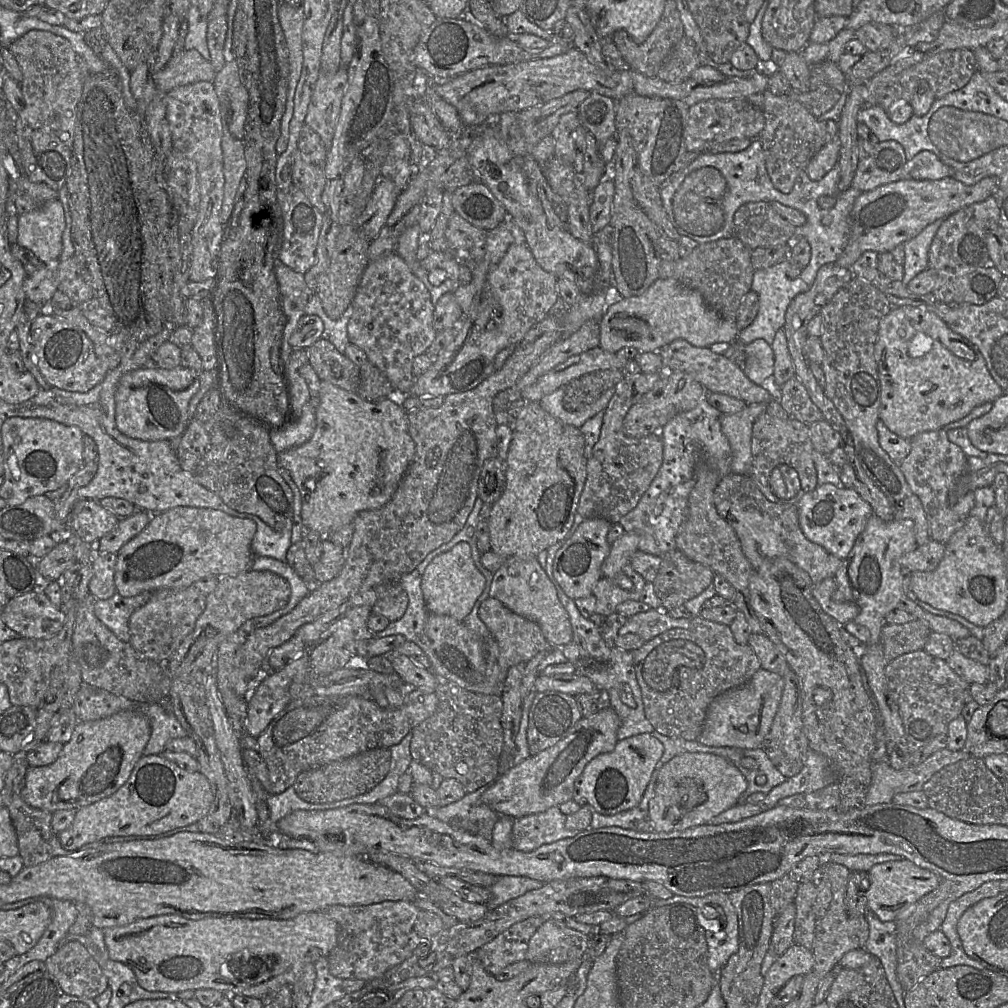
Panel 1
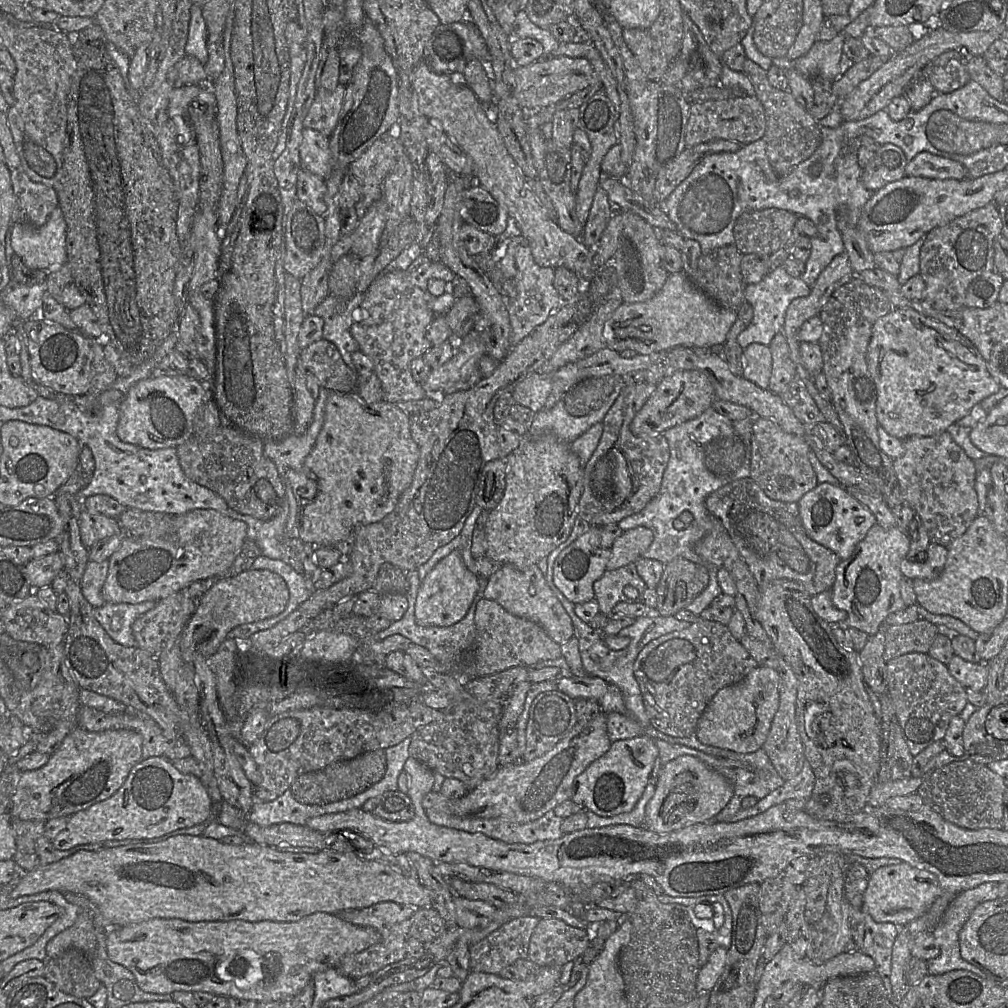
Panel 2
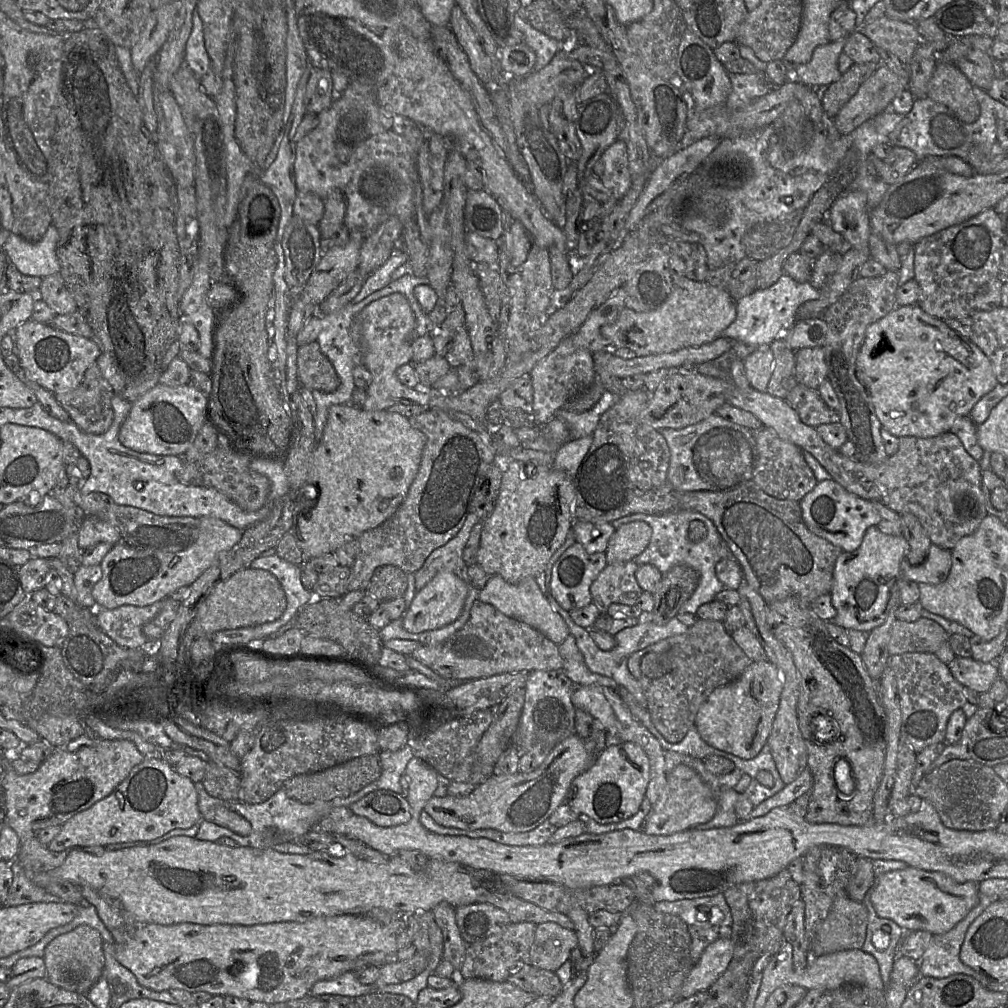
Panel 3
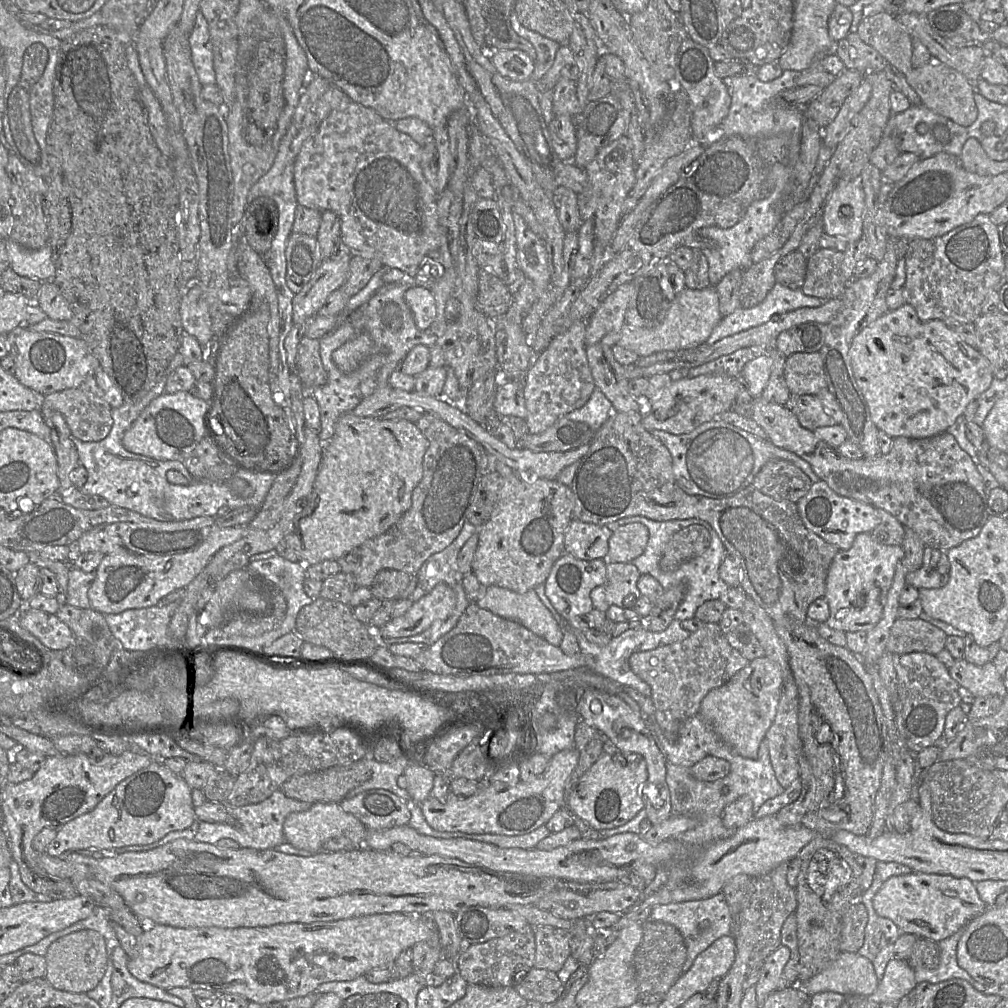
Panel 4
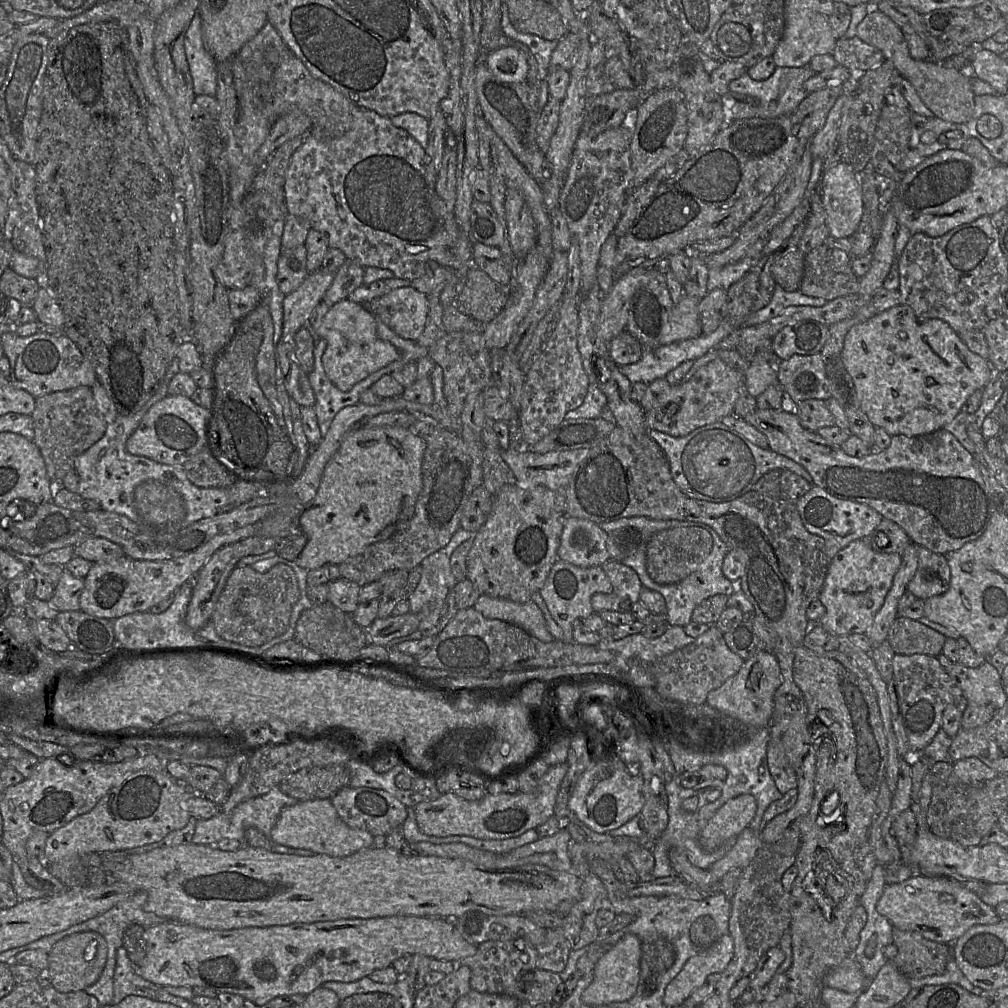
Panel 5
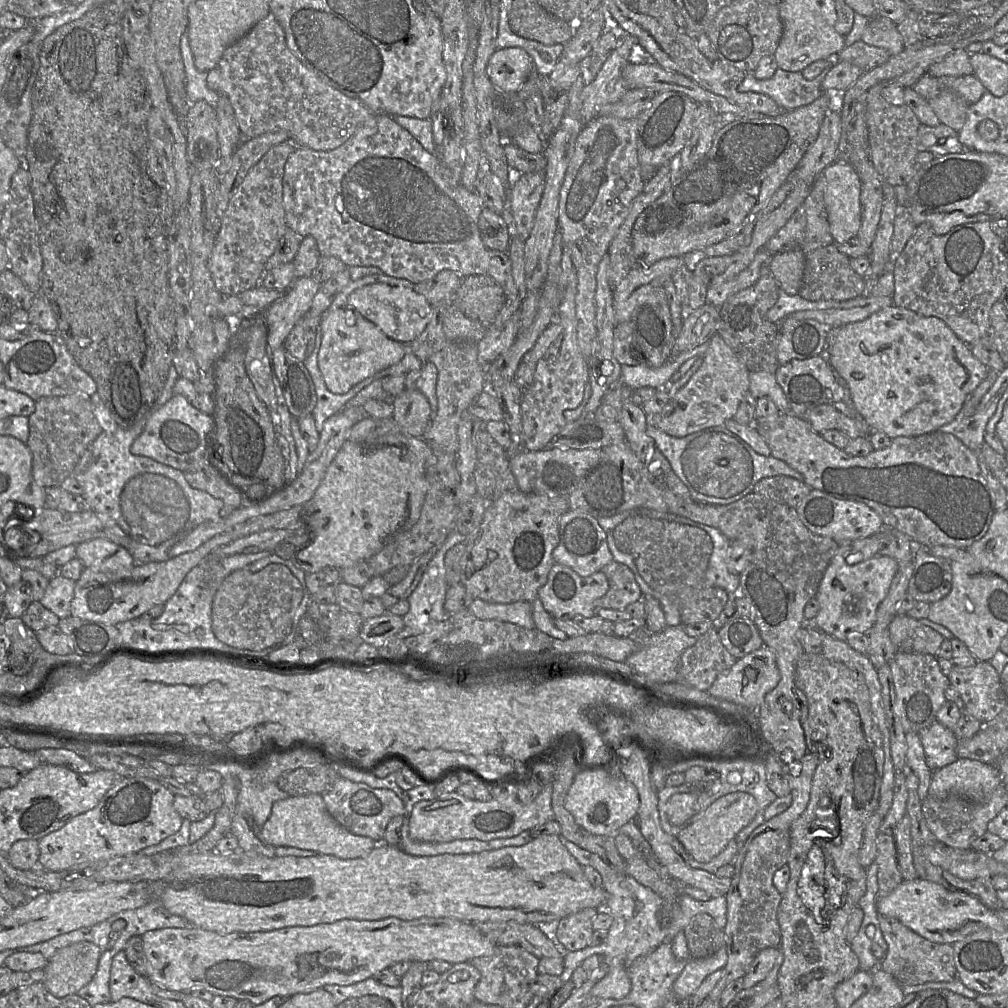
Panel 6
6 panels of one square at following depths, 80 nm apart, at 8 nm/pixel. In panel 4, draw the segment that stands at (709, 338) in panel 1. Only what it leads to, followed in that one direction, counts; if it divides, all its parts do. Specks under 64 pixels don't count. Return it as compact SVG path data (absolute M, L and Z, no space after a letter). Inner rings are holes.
M714 286L704 289L684 288L675 298L662 322L652 328L638 328L624 323L617 345L642 356L661 351L695 348L706 342L714 327L722 320L719 297Z

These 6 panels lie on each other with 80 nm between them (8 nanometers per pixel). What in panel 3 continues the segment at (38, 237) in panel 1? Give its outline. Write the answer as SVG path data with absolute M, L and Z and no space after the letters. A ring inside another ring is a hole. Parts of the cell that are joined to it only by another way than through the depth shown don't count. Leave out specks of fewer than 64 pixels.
M50 224L38 242L29 242L11 233L3 250L8 263L13 264L22 274L45 278L59 272L60 265L56 255L58 239L57 228Z

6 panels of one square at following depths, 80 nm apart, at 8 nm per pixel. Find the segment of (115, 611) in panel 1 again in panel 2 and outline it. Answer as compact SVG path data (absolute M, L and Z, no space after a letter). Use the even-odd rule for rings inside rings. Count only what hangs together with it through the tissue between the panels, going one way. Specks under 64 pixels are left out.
M156 602L105 603L94 608L93 614L115 642L127 647L136 647L132 624L139 616L154 608Z

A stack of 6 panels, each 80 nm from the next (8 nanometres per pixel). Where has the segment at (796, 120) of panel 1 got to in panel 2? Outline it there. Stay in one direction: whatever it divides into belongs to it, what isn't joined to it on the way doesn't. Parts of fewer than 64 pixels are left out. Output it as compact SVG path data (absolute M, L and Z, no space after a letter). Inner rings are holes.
M746 59L742 72L749 76L754 88L754 95L764 108L766 129L762 139L766 142L769 162L778 176L786 176L818 148L822 139L821 127L810 112L805 110L788 90L781 91L774 88L768 81L767 72L756 63Z

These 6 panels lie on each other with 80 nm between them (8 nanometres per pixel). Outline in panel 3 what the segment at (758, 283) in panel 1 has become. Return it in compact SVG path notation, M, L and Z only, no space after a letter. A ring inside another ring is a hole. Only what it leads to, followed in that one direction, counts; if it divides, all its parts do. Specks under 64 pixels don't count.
M782 274L767 289L755 290L736 302L736 318L722 332L720 337L727 338L755 349L768 348L773 340L779 338L796 322L796 311L801 304L819 298L819 291L809 282L798 283Z

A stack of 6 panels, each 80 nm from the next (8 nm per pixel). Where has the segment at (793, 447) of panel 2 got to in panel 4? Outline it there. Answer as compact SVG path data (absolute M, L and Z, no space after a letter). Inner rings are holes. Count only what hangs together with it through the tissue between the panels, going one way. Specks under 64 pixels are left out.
M771 459L760 469L752 482L754 487L775 500L797 503L807 494L812 482L810 478L792 462Z

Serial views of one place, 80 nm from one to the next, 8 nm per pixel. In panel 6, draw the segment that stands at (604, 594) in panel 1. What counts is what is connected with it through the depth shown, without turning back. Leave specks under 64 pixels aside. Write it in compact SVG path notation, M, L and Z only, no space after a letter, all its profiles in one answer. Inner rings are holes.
M612 560L600 570L607 578L607 593L594 601L595 609L613 609L624 611L636 601L642 600L642 592L633 572L624 564Z

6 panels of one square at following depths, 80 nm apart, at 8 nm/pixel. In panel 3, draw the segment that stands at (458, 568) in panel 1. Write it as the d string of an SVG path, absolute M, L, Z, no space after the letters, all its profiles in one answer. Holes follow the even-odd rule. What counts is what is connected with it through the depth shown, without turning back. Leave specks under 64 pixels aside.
M441 570L419 591L403 615L403 628L410 633L434 630L454 622L461 614L469 584L448 570Z

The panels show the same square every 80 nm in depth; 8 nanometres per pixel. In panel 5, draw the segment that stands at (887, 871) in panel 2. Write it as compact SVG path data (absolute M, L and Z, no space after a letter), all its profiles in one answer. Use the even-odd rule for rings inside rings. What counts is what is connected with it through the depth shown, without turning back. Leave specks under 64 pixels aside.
M915 873L911 878L886 885L876 904L877 912L890 921L893 927L917 932L924 938L942 944L954 944L967 930L976 925L993 925L1000 921L995 910L984 903L975 893L947 877L925 877Z

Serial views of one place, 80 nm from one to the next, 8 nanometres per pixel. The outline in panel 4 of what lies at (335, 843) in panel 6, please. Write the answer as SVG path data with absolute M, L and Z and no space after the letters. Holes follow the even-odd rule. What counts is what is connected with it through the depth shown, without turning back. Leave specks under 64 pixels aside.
M315 803L308 810L291 813L284 821L283 833L286 842L298 849L312 853L322 851L324 842L335 837L346 837L354 843L354 848L364 847L368 829L353 815L345 812L339 803Z

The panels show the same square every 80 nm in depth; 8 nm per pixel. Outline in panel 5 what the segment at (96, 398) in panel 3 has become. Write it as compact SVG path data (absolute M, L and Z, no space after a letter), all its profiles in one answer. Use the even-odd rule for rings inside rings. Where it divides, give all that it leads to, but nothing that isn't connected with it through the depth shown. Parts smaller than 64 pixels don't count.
M79 386L37 397L31 416L34 424L33 442L41 452L47 475L52 482L62 482L65 475L75 469L76 458L98 442L108 427L98 409L92 387L89 386Z

